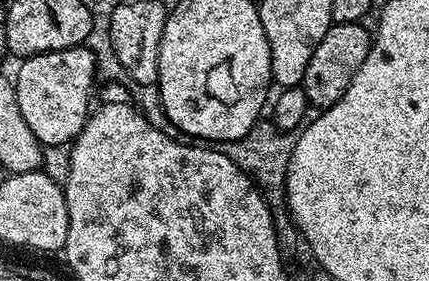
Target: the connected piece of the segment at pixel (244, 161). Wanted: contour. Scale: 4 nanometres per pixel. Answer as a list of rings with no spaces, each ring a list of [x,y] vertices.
[[[267,118],[257,120],[246,135],[234,140],[212,140],[208,147],[218,154],[226,154],[228,158],[253,181],[263,194],[263,200],[271,212],[278,238],[279,254],[282,260],[290,262],[296,254],[296,246],[300,244],[300,235],[289,214],[288,195],[285,192],[286,174],[288,173],[290,158],[296,145],[296,132],[281,132],[275,123]]]

